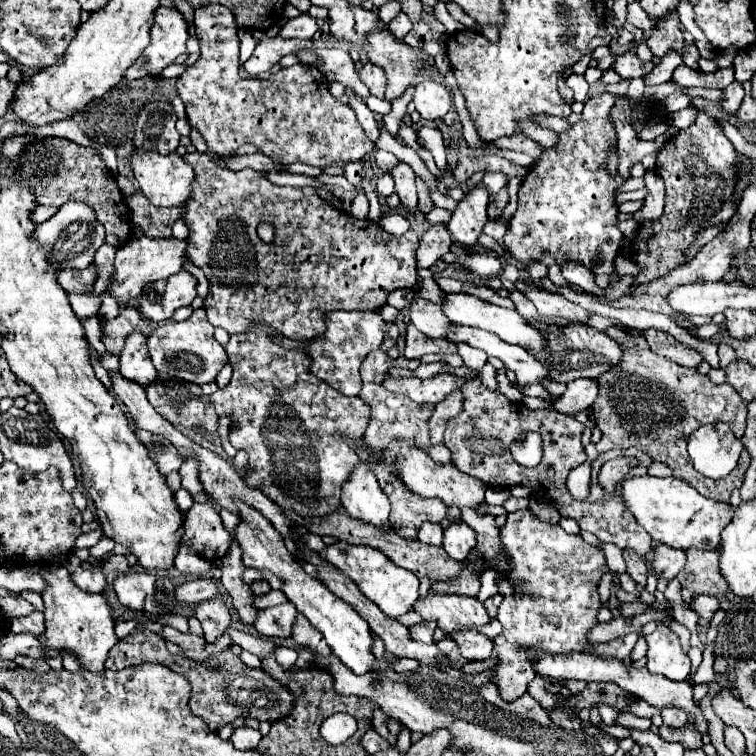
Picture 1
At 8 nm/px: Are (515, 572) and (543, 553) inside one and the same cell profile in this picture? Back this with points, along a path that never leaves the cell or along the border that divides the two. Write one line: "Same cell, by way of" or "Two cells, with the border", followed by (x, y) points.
Same cell, by way of (521, 566)

